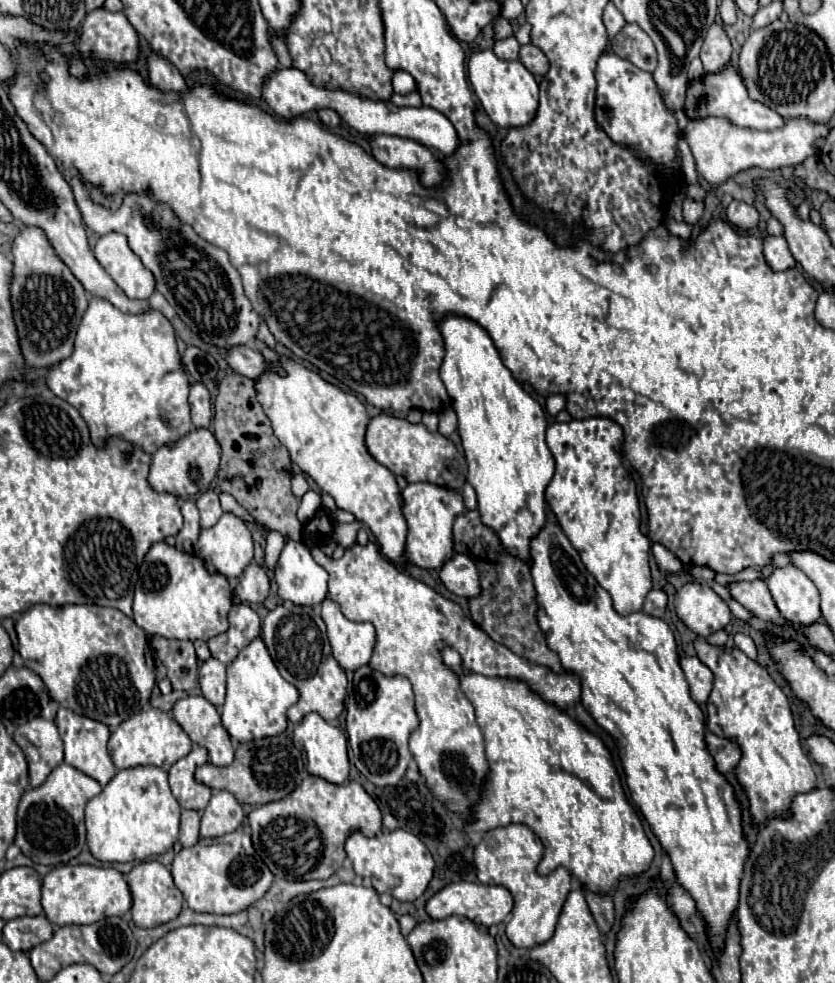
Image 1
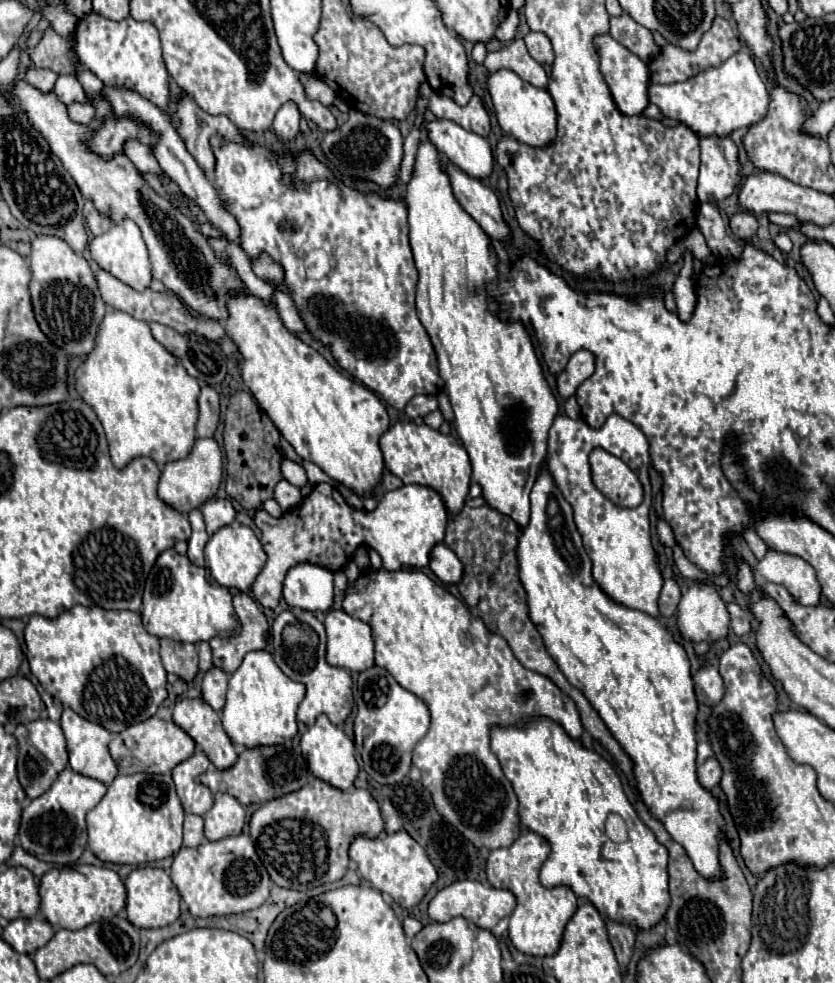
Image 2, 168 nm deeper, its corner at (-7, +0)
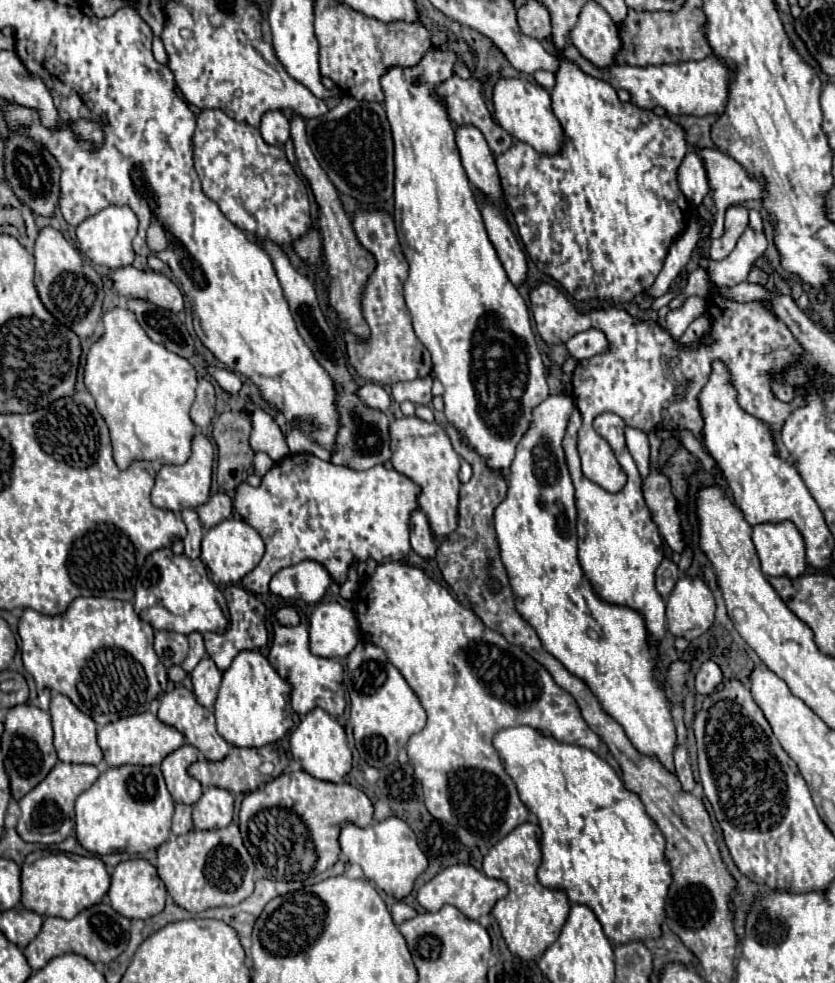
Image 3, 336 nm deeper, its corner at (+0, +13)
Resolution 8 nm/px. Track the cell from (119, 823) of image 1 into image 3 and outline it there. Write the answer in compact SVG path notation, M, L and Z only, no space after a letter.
M117 766L103 772L75 804L75 832L79 844L95 854L149 852L171 836L175 802L159 766Z

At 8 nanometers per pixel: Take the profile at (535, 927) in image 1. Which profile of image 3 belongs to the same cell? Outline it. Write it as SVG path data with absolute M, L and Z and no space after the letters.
M525 822L489 848L483 858L483 872L489 878L499 878L509 886L505 900L499 900L493 908L493 916L499 922L501 934L513 954L525 960L533 960L543 954L557 938L569 912L567 894L561 888L545 888L537 880L537 868L541 864L541 828L535 822Z

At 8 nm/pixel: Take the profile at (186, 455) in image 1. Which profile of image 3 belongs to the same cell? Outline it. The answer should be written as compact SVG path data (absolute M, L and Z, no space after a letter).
M199 432L193 436L191 458L185 464L181 464L181 466L163 464L161 466L161 470L157 472L157 478L155 478L153 492L151 492L151 502L157 508L165 508L175 514L179 514L183 508L197 508L199 504L203 504L209 498L211 468L213 468L213 446L209 442L209 438Z

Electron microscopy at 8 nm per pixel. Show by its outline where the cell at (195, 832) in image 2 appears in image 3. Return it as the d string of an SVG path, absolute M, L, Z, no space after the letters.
M177 804L175 816L173 816L173 834L187 834L193 830L193 818L191 818L193 806Z

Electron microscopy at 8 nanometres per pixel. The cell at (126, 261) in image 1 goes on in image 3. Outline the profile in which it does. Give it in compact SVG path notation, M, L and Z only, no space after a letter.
M107 206L105 210L97 212L93 218L87 218L77 226L77 240L79 240L79 250L87 260L93 264L105 266L105 268L123 268L131 266L135 260L135 250L133 250L133 238L137 236L137 216L129 206Z

